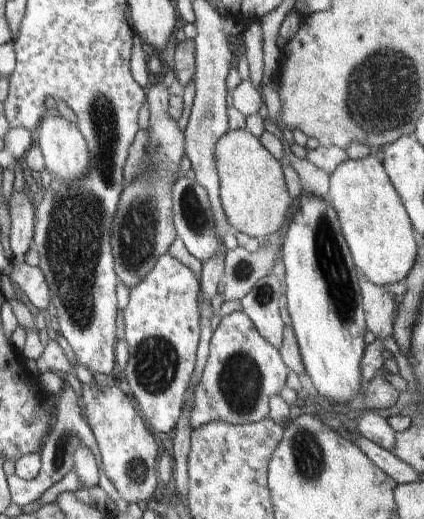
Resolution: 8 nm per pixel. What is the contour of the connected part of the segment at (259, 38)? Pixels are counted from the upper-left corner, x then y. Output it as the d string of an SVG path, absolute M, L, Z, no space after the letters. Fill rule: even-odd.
M260 23L250 26L240 34L245 44L245 55L249 66L249 80L256 90L262 94L262 77L264 76L262 61L262 46L264 37Z

